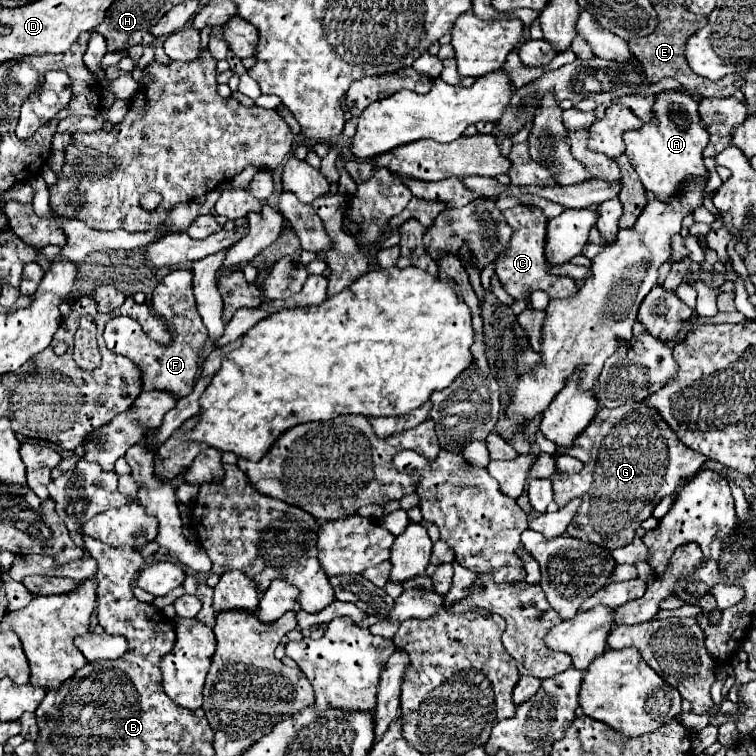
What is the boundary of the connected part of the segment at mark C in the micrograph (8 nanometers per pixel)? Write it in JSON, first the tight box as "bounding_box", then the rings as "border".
{"bounding_box":[495,205,579,299],"border":[[[519,205],[515,209],[503,211],[505,221],[511,225],[513,235],[507,249],[495,259],[495,273],[501,279],[505,291],[513,299],[523,299],[525,293],[531,291],[547,291],[551,299],[569,299],[579,291],[579,285],[573,277],[551,275],[551,265],[545,259],[545,233],[547,233],[547,217],[537,205]]]}

